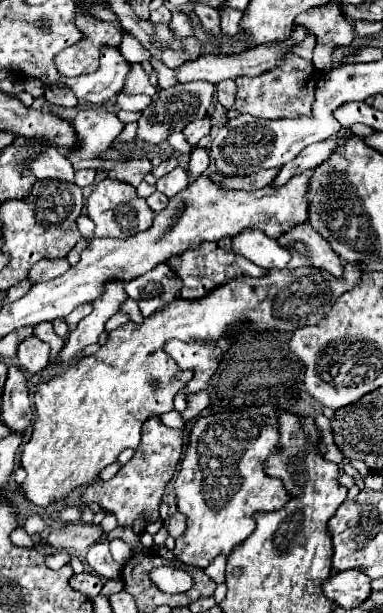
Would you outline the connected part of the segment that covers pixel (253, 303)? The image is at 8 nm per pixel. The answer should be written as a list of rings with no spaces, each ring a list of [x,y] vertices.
[[[347,263],[341,277],[321,273],[319,269],[269,271],[259,279],[247,277],[247,279],[235,279],[235,283],[225,283],[223,287],[211,291],[211,295],[205,295],[203,299],[175,299],[155,315],[147,317],[143,325],[129,321],[119,329],[111,331],[107,343],[101,345],[95,355],[81,357],[63,375],[57,375],[39,385],[35,393],[37,419],[33,423],[33,435],[29,443],[25,443],[21,455],[21,465],[27,471],[27,477],[21,483],[21,491],[35,505],[47,507],[49,503],[69,495],[75,487],[91,483],[101,473],[101,469],[117,461],[123,449],[127,447],[135,449],[139,445],[143,423],[151,415],[161,415],[171,411],[175,393],[181,387],[185,387],[187,381],[193,379],[193,373],[189,369],[177,367],[177,363],[163,351],[165,341],[177,337],[187,343],[217,343],[219,339],[223,339],[223,335],[227,335],[227,331],[233,331],[235,325],[239,327],[239,323],[247,323],[247,327],[253,327],[255,331],[265,331],[265,329],[295,331],[303,325],[315,325],[323,319],[323,315],[327,315],[335,299],[345,291],[351,291],[351,287],[359,283],[359,279],[361,279],[359,263]]]

